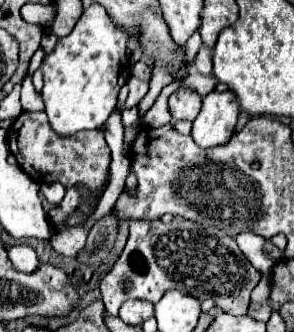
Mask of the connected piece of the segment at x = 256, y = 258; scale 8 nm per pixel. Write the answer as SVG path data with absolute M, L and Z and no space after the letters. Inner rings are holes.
M239 233L239 237L235 237L235 241L237 241L239 249L243 251L243 255L251 261L251 265L253 265L257 271L261 271L261 273L271 273L271 269L273 269L273 265L275 265L277 261L273 261L273 259L269 259L269 257L265 255L265 251L263 251L265 239L263 239L263 237L259 237L259 235L255 235L255 233Z

